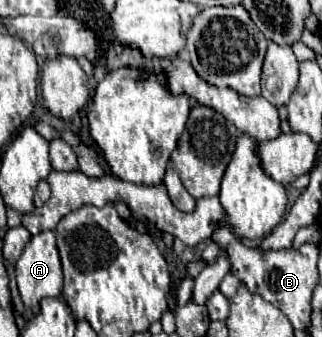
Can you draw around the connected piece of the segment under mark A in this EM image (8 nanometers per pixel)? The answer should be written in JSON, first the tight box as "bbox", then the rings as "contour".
{"bbox":[16,231,62,311],"contour":[[[40,231],[30,239],[24,247],[20,259],[16,261],[16,281],[20,289],[20,297],[24,305],[32,311],[38,309],[38,301],[42,297],[56,297],[62,291],[62,263],[56,249],[56,231]]]}

